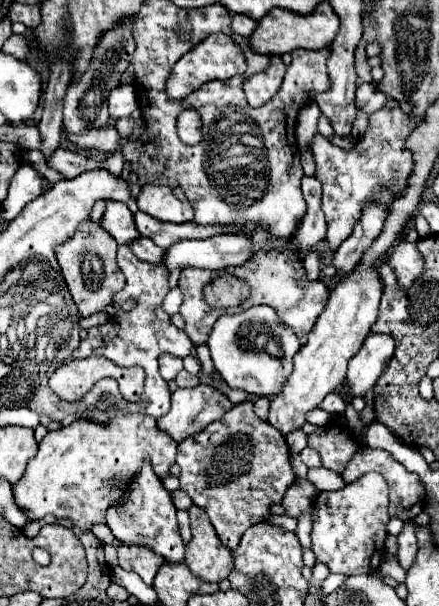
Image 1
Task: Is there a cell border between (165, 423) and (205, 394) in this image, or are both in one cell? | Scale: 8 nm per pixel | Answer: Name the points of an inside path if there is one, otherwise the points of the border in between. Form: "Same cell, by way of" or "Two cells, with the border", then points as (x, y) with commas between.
Same cell, by way of (197, 397), (200, 388), (206, 391)

